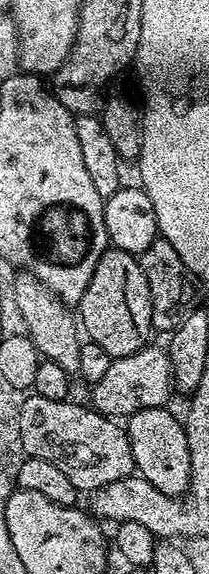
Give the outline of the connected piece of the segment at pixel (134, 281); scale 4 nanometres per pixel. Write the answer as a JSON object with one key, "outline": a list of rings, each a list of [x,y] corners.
{"outline":[[[108,248],[103,253],[77,303],[77,318],[81,323],[82,333],[90,341],[101,344],[101,348],[109,352],[112,360],[133,356],[152,341],[149,284],[145,272],[141,272],[136,255],[114,248]]]}

